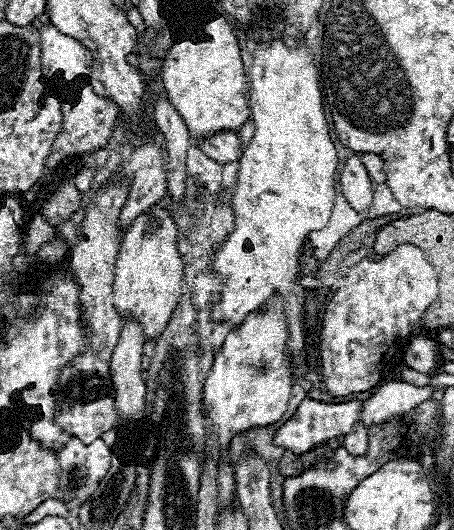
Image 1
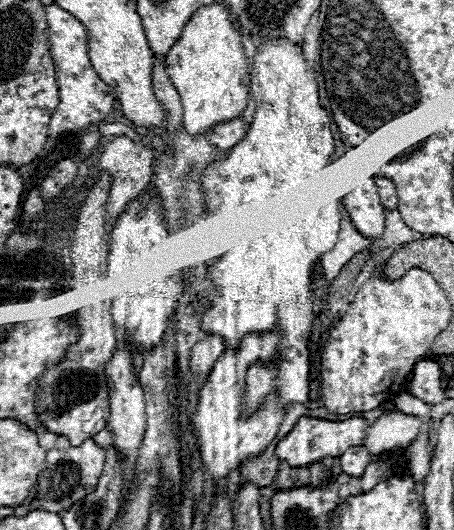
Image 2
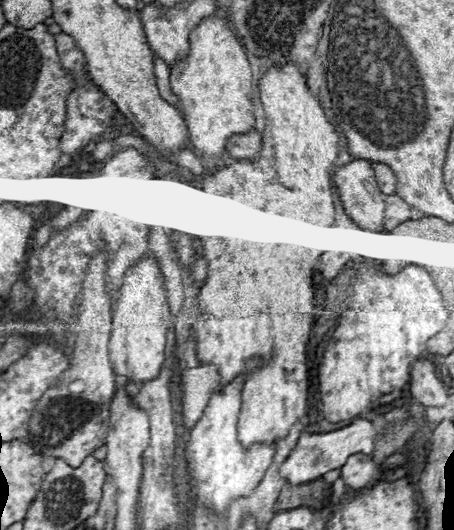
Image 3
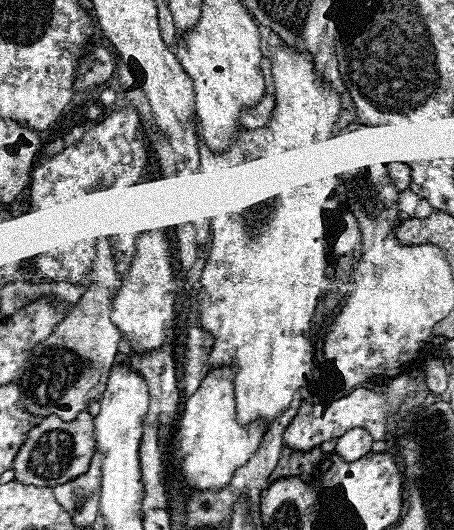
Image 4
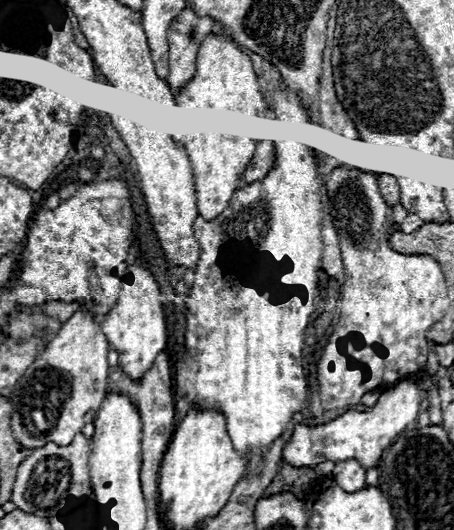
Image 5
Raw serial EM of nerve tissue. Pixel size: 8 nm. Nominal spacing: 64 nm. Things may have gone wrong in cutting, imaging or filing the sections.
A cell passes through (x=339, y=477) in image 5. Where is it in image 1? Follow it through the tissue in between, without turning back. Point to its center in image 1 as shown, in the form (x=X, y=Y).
(x=358, y=443)

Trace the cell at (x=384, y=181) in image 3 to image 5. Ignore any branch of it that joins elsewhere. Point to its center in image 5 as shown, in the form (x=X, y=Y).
(x=388, y=184)

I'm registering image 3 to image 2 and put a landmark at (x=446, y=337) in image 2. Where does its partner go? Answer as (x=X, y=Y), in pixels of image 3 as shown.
(x=439, y=338)

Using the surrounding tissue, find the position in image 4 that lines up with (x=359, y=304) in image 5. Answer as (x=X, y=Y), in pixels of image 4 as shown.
(x=370, y=291)

